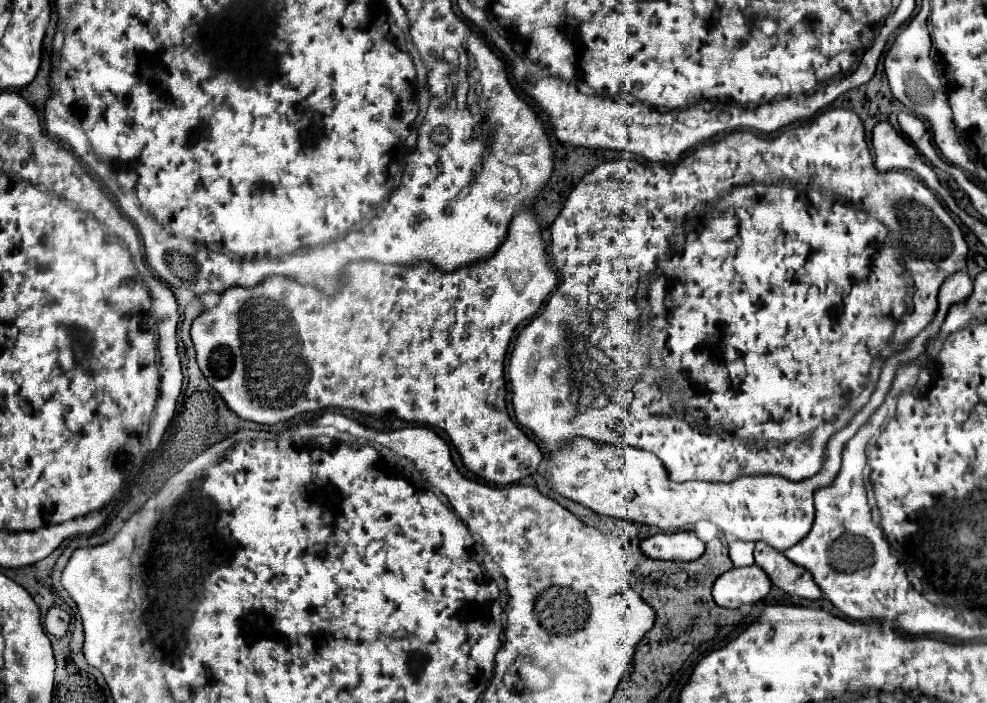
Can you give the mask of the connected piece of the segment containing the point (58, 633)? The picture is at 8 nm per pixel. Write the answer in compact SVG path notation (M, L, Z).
M52 607L48 613L46 613L46 619L44 619L44 627L50 635L54 637L64 637L66 631L68 631L68 625L70 625L70 615L66 611L62 611L60 607Z

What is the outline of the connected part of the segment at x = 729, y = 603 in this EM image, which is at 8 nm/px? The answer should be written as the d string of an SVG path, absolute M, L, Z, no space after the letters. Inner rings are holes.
M752 565L742 569L730 569L728 573L720 575L714 583L712 595L720 607L738 609L740 605L752 605L762 601L770 593L770 579L768 575Z

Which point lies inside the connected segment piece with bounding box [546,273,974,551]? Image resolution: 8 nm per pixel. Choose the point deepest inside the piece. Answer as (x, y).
(632, 484)

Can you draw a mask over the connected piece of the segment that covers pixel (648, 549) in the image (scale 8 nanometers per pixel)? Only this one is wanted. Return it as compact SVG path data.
M694 531L676 533L656 533L640 543L642 551L652 559L680 559L692 561L704 553L704 543L694 535Z

